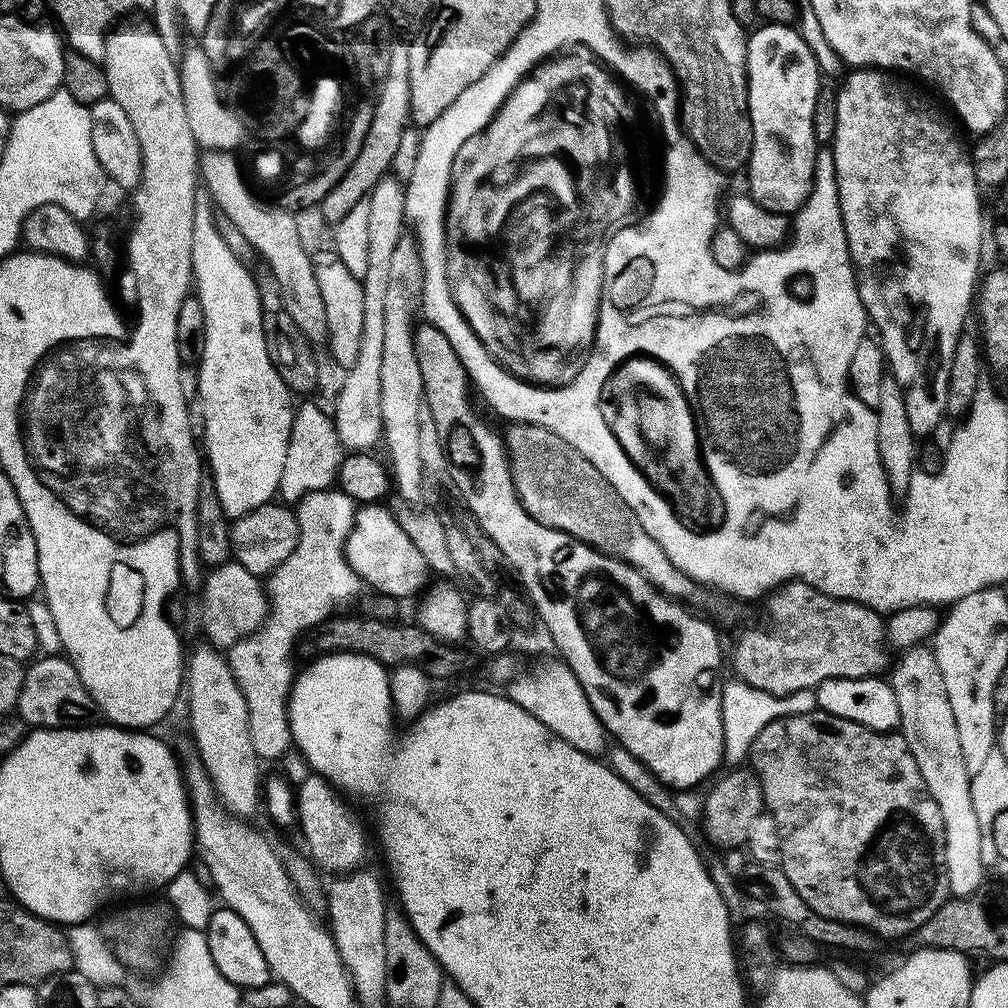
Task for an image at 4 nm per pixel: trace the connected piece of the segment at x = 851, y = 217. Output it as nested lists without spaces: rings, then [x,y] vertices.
[[[861,68],[849,71],[844,85],[836,92],[836,136],[832,139],[830,151],[836,167],[836,186],[842,222],[844,223],[844,238],[848,241],[848,254],[852,257],[852,266],[856,273],[856,289],[864,303],[868,319],[880,331],[878,343],[883,348],[887,371],[898,382],[902,390],[902,398],[906,402],[906,418],[910,420],[910,430],[913,436],[923,438],[928,436],[940,424],[940,419],[946,416],[946,386],[950,378],[950,358],[954,354],[954,346],[962,338],[960,332],[964,328],[964,319],[974,304],[974,293],[978,288],[980,268],[980,235],[985,235],[984,216],[980,213],[980,198],[976,183],[976,171],[972,169],[972,157],[969,149],[964,149],[962,141],[956,137],[956,132],[948,124],[943,124],[936,116],[907,104],[894,89],[888,85],[883,71],[871,68]]]

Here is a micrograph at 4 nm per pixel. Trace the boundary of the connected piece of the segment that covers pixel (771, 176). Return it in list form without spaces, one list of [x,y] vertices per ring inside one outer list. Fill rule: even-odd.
[[[761,23],[756,30],[747,37],[752,155],[746,165],[746,188],[766,211],[795,214],[808,199],[812,173],[816,171],[818,145],[812,119],[816,98],[822,91],[822,71],[795,27]]]

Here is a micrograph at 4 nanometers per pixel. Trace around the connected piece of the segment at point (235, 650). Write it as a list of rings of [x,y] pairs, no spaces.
[[[339,490],[311,492],[309,496],[303,496],[298,501],[294,508],[300,531],[298,546],[294,554],[290,554],[290,558],[286,558],[286,562],[282,562],[282,566],[272,571],[272,575],[266,580],[271,614],[267,615],[261,629],[243,640],[238,640],[227,649],[228,665],[246,700],[250,738],[256,755],[262,760],[278,758],[293,745],[287,704],[296,677],[296,669],[294,670],[294,664],[290,660],[296,640],[306,630],[315,629],[329,619],[337,611],[335,608],[352,601],[362,587],[361,578],[353,571],[345,558],[345,540],[354,526],[357,509],[356,501]]]

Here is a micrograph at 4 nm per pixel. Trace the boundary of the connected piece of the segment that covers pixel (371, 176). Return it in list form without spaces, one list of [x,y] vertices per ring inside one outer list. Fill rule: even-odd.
[[[393,43],[389,52],[390,70],[379,85],[380,97],[374,100],[372,125],[365,136],[365,141],[362,142],[361,153],[358,154],[358,158],[355,158],[349,172],[338,181],[337,185],[326,194],[325,200],[319,204],[325,225],[334,226],[342,218],[346,218],[346,214],[350,214],[354,206],[361,204],[377,182],[385,177],[392,167],[395,154],[398,153],[402,134],[409,127],[412,115],[412,91],[410,90],[412,54],[407,43],[405,45]]]

